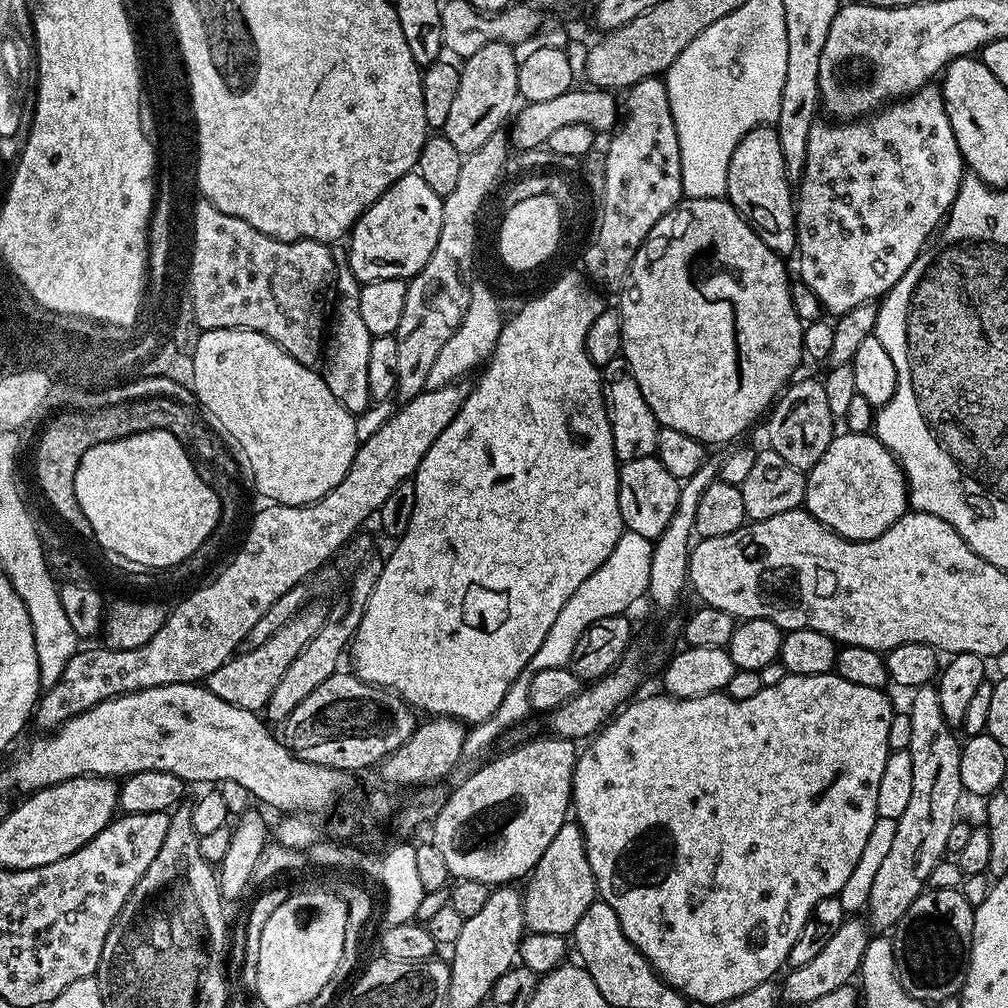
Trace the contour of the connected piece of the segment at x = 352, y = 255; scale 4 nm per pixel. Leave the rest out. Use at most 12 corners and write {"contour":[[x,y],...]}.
{"contour":[[415,171],[358,218],[346,267],[361,284],[426,266],[444,201]]}

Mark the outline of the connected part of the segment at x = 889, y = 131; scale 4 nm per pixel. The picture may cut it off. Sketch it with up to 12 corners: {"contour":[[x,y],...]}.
{"contour":[[944,96],[810,126],[799,283],[838,317],[910,270],[966,175]]}

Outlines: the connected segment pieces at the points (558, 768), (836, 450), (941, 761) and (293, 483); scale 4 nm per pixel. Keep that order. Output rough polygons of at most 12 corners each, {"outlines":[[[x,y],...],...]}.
{"outlines":[[[545,734],[472,772],[430,842],[449,877],[527,877],[570,816],[578,748]],[[833,435],[806,472],[804,511],[847,540],[909,511],[896,455]],[[935,683],[911,693],[910,803],[874,873],[884,934],[945,859],[964,792]],[[201,331],[190,387],[265,501],[346,478],[357,417],[266,334]]]}

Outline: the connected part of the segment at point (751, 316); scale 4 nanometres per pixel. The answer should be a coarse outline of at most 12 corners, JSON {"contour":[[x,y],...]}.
{"contour":[[684,198],[622,285],[661,428],[740,436],[805,359],[785,261]]}

